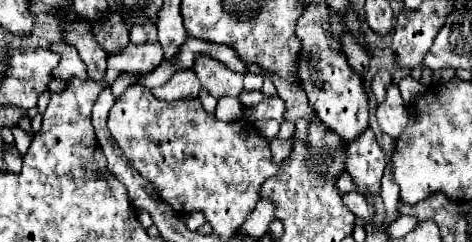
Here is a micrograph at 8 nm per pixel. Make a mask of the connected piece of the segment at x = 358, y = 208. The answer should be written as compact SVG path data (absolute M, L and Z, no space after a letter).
M347 192L341 198L343 198L343 204L359 218L371 218L375 212L373 204L365 196L359 196L359 192Z

